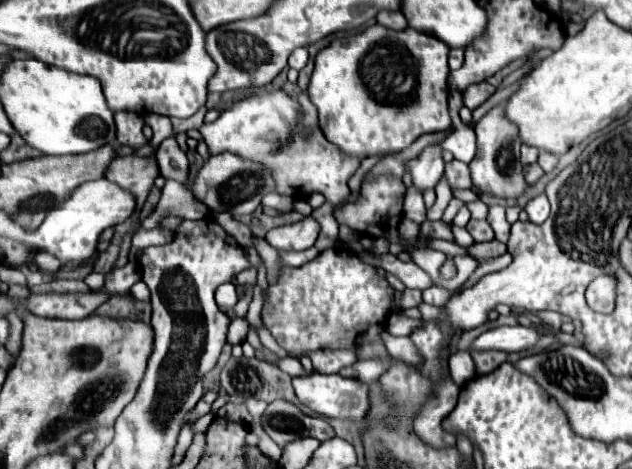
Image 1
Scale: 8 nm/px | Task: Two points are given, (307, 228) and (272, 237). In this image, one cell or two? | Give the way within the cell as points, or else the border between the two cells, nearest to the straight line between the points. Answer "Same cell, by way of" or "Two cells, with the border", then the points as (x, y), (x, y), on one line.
Same cell, by way of (297, 239), (286, 239)

